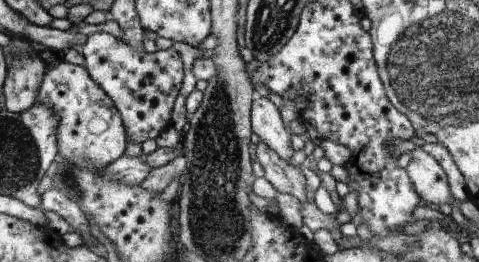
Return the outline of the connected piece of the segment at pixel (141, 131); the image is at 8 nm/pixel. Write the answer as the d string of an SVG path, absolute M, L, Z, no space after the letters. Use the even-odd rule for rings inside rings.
M96 31L87 36L87 41L80 51L84 56L85 66L90 71L91 77L107 91L118 107L127 129L128 141L143 143L148 139L156 139L164 128L168 128L171 124L173 104L185 75L182 59L174 47L161 51L154 49L153 52L135 51L116 36L108 32Z

